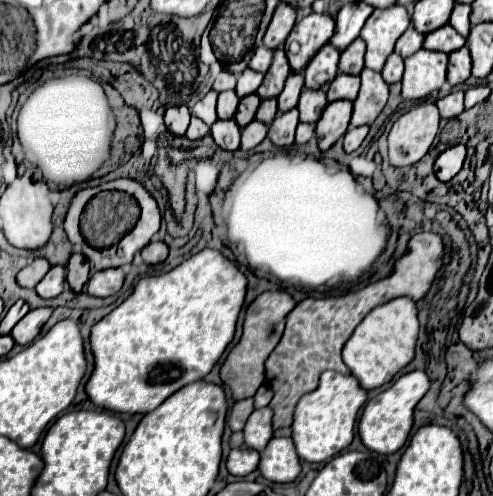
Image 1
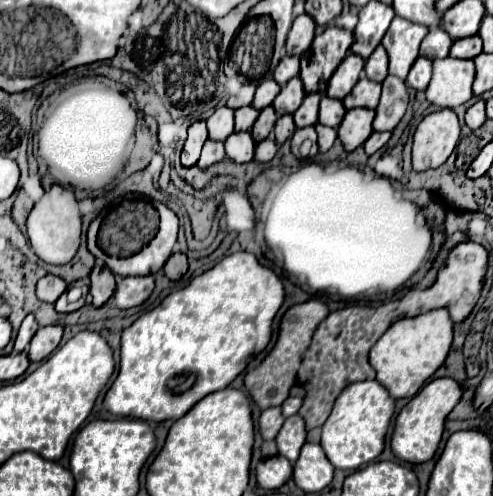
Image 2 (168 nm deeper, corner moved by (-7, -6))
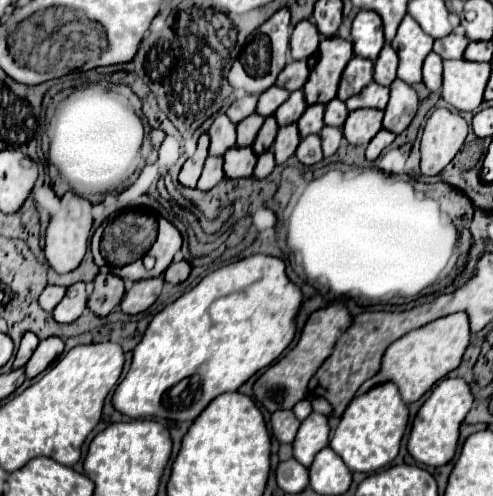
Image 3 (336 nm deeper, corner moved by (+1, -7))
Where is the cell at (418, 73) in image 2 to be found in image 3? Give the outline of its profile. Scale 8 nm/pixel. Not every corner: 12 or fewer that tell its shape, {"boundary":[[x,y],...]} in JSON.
{"boundary":[[434,53],[424,59],[422,83],[440,91],[442,59]]}

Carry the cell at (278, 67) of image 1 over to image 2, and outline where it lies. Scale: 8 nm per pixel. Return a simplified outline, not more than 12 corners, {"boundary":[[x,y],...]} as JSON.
{"boundary":[[302,80],[282,86],[274,106],[278,116],[294,114],[306,92]]}

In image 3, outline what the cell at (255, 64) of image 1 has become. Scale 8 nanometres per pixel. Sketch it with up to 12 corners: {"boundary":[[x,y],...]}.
{"boundary":[[288,61],[276,85],[302,89],[308,79],[306,61]]}

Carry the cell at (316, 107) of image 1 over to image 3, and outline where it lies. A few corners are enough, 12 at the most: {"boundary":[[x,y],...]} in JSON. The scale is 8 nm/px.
{"boundary":[[332,99],[324,109],[324,125],[342,127],[348,109]]}

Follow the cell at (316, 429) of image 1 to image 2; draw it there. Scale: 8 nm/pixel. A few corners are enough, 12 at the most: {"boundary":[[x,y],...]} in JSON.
{"boundary":[[376,380],[348,386],[322,426],[334,468],[384,452],[396,400]]}

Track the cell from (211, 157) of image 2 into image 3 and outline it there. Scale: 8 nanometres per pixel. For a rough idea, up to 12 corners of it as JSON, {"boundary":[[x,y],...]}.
{"boundary":[[208,155],[200,183],[202,191],[224,179],[222,157]]}

